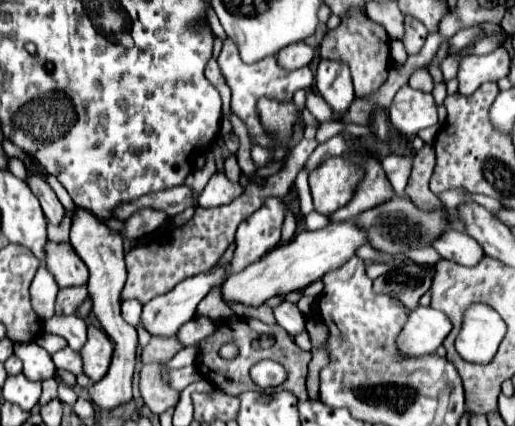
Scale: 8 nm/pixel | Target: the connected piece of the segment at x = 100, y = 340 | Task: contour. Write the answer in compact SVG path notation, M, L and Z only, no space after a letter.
M88 325L88 341L82 347L80 355L84 359L84 373L92 381L100 381L106 375L110 367L112 351L114 351L114 345L110 337L106 335L106 331L100 327Z

